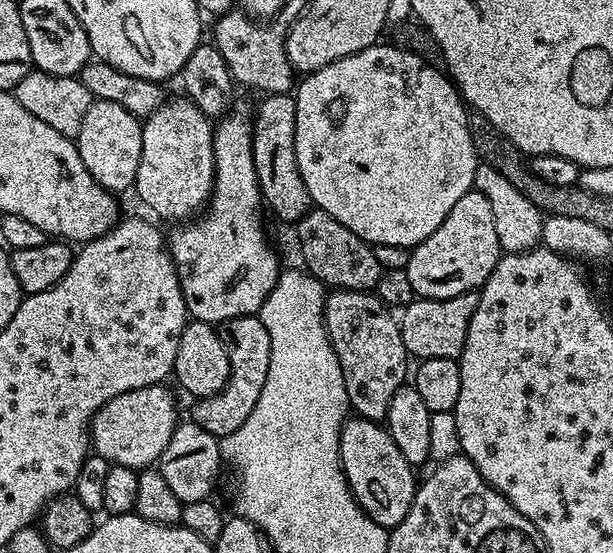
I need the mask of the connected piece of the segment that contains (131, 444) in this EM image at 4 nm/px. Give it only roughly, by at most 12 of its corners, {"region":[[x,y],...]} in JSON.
{"region":[[163,383],[110,398],[90,448],[108,463],[155,465],[178,423]]}

